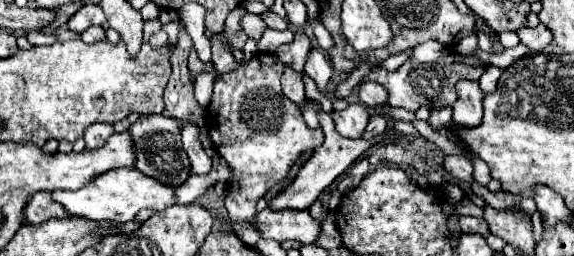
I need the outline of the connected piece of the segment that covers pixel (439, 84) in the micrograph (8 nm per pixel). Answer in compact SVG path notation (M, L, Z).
M447 54L431 64L421 64L421 62L415 62L413 58L409 58L397 72L387 72L385 68L377 66L363 80L379 82L389 92L389 104L393 108L405 108L409 112L417 112L421 106L429 106L429 108L453 106L453 102L457 100L457 92L455 92L457 80L461 80L461 78L479 80L483 72L485 72L485 64L479 58Z

